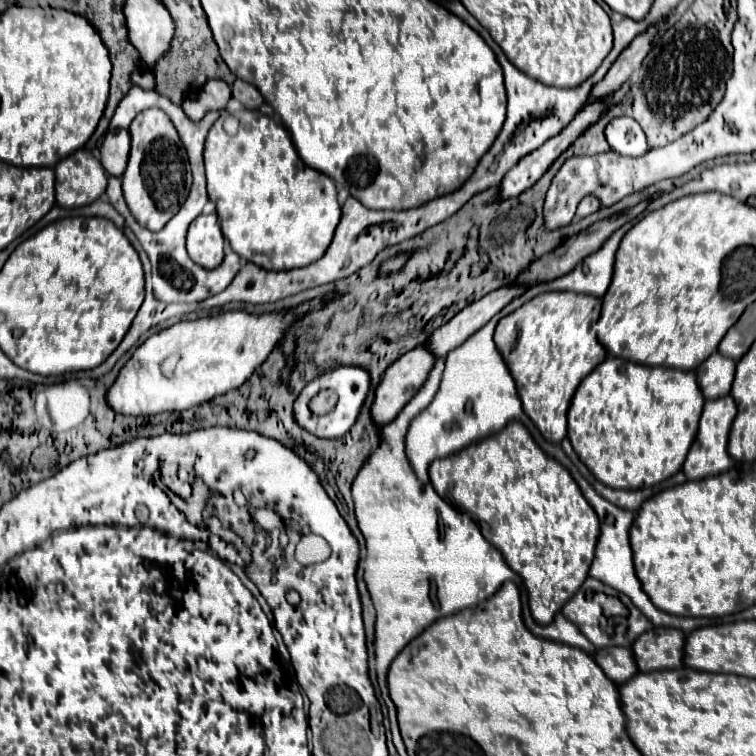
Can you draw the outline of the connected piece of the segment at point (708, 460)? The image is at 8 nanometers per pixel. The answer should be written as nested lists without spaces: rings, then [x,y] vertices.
[[[730,395],[704,403],[704,411],[702,411],[702,417],[700,417],[700,429],[698,429],[696,441],[692,443],[692,447],[688,451],[688,457],[682,465],[682,471],[688,479],[692,479],[692,481],[694,479],[704,479],[704,477],[710,477],[710,475],[716,475],[716,473],[724,473],[732,467],[734,461],[726,451],[726,443],[728,443],[728,433],[730,433],[734,417],[736,417],[736,403]]]

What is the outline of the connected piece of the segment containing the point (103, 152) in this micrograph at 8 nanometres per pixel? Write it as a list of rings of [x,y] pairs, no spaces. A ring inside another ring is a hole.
[[[128,129],[108,131],[100,147],[100,163],[112,177],[120,177],[126,171],[130,153],[130,133]]]

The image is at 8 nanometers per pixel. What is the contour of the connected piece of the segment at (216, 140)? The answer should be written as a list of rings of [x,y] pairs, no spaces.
[[[250,109],[236,111],[234,117],[238,117],[240,121],[240,131],[234,137],[230,137],[222,129],[220,117],[212,125],[204,149],[208,195],[216,203],[216,213],[224,237],[230,241],[230,247],[240,257],[256,263],[262,269],[298,269],[318,261],[326,253],[334,229],[340,221],[340,205],[336,201],[334,181],[324,173],[310,169],[306,163],[302,163],[284,125],[278,125],[274,119]]]

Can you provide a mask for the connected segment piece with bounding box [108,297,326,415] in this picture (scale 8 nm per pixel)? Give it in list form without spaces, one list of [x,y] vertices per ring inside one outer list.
[[[316,297],[290,313],[252,315],[228,311],[216,317],[180,321],[142,343],[120,371],[108,391],[108,405],[122,415],[156,415],[164,411],[184,411],[204,401],[240,387],[254,369],[264,363],[288,325],[312,309],[322,309],[326,301]]]

